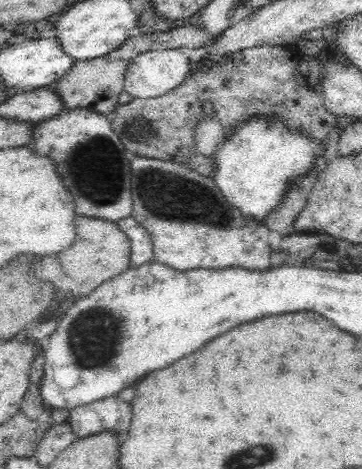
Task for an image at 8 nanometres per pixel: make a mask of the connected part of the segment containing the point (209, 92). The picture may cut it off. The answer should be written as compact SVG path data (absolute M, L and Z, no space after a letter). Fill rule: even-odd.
M295 43L240 49L221 57L214 65L208 65L207 58L204 58L199 63L193 63L189 77L166 95L150 99L134 98L128 104L118 105L114 113L109 116L112 129L114 133L119 134L124 147L133 156L173 161L178 164L186 163L192 154L199 153L195 142L195 127L202 118L206 117L202 106L208 101L214 109L215 119L222 126L225 139L229 140L238 124L262 116L266 120L278 118L286 124L290 132L304 134L312 138L316 144L320 144L325 141L326 135L334 126L335 117L324 107L323 94L312 90L307 77L300 71L299 63L303 58L304 55Z

